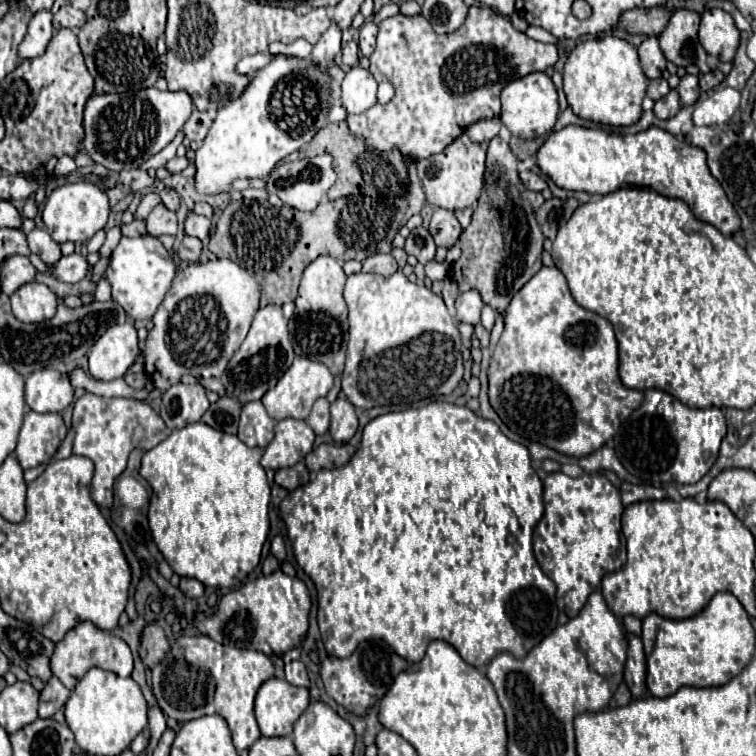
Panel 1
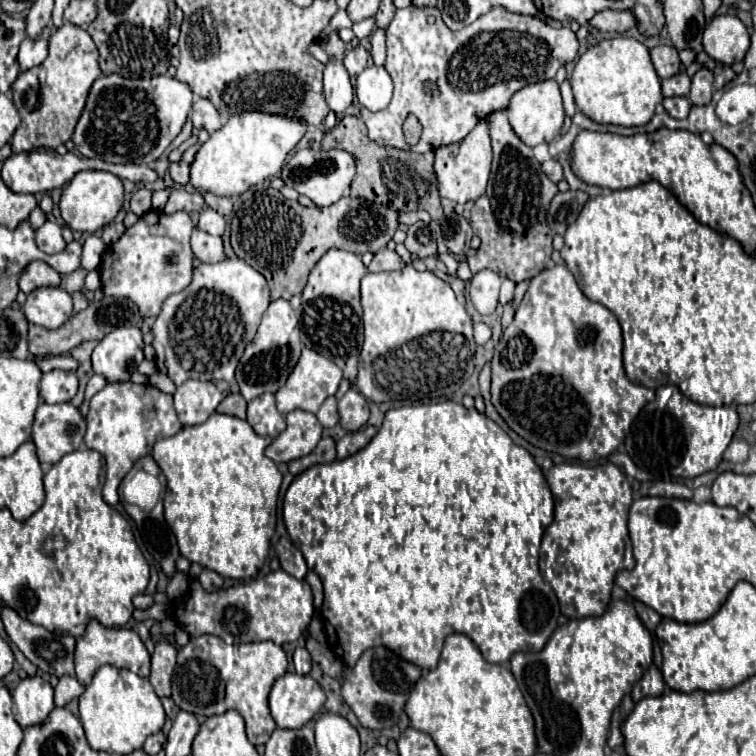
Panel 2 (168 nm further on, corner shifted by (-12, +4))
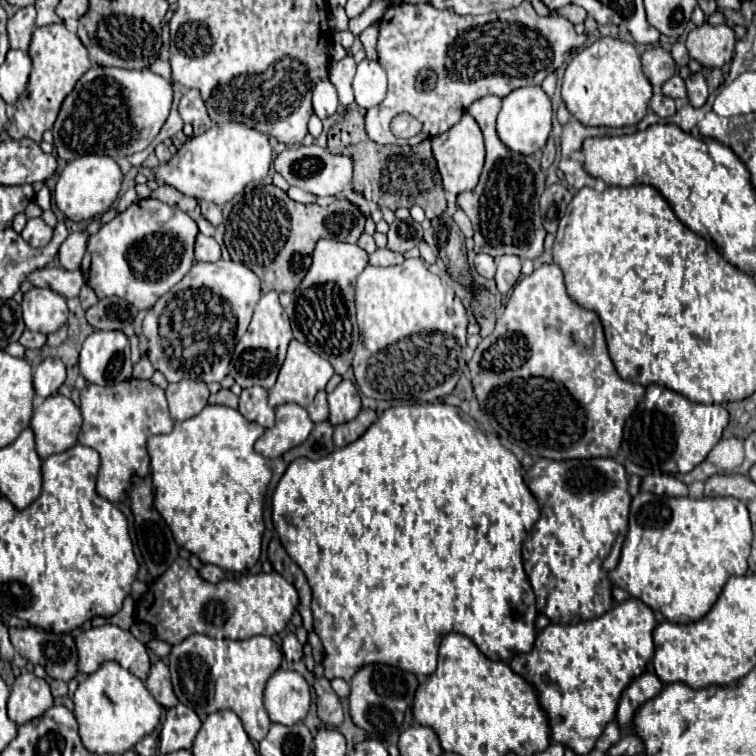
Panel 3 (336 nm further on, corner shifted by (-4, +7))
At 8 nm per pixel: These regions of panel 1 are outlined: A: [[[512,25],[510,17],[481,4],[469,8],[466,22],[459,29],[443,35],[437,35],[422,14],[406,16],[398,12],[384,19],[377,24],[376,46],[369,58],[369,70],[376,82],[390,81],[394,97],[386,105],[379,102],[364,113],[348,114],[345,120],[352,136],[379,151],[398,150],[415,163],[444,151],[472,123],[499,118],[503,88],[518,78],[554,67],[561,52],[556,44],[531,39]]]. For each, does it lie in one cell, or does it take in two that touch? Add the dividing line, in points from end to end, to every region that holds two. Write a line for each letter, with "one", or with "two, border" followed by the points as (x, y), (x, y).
A: one

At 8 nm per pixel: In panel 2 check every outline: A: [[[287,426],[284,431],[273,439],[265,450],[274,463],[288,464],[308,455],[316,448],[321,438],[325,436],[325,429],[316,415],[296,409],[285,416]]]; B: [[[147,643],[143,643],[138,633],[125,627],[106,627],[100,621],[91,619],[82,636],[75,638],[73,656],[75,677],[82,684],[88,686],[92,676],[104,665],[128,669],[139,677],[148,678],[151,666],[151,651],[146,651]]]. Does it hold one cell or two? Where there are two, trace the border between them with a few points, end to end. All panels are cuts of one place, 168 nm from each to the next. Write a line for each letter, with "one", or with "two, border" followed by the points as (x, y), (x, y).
A: one
B: one

